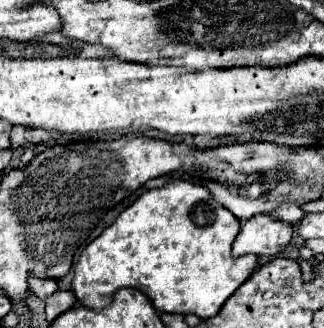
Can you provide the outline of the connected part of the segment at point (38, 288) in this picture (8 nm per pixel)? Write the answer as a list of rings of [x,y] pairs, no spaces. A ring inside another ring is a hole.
[[[30,276],[28,284],[30,284],[30,290],[32,290],[38,298],[42,298],[42,300],[46,300],[48,296],[52,296],[52,294],[56,294],[56,292],[58,292],[56,282],[54,282],[54,280],[50,280],[50,278],[42,280],[42,278],[32,278],[32,276]]]

